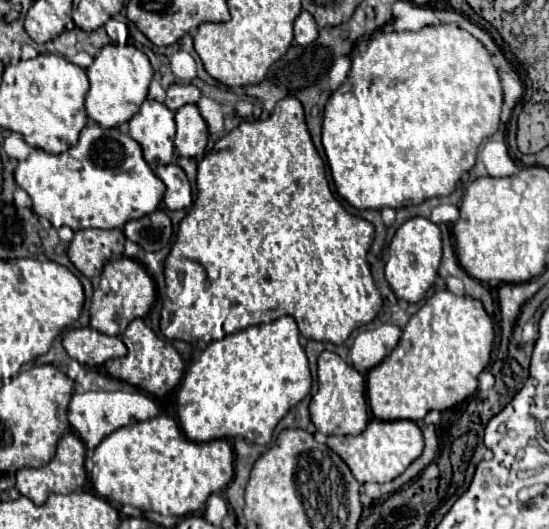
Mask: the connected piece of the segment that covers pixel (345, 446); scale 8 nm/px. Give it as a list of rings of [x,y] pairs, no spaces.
[[[373,419],[357,436],[327,436],[327,446],[341,456],[357,482],[391,482],[423,452],[421,428],[411,420]]]

